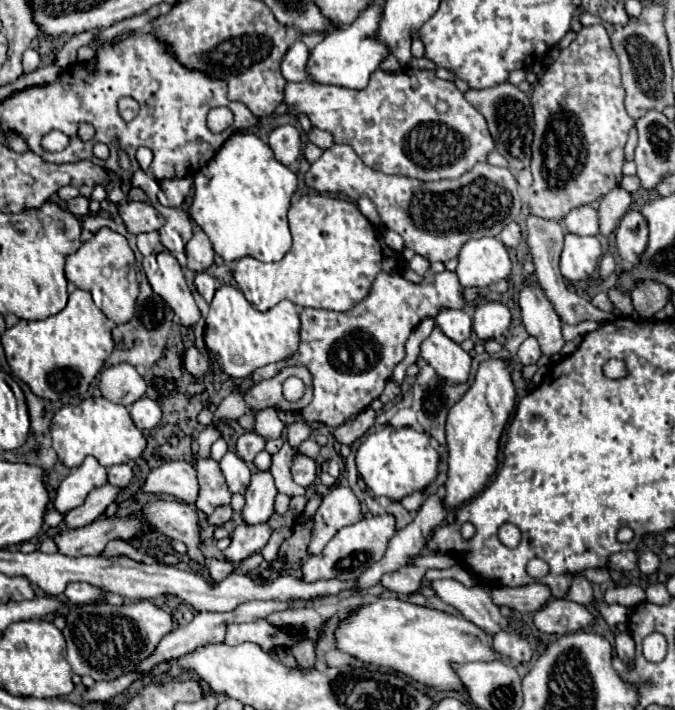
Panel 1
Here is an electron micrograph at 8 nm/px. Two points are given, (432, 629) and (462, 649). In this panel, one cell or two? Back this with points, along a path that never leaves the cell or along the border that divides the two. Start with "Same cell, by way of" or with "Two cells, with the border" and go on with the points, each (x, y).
Same cell, by way of (448, 636)

